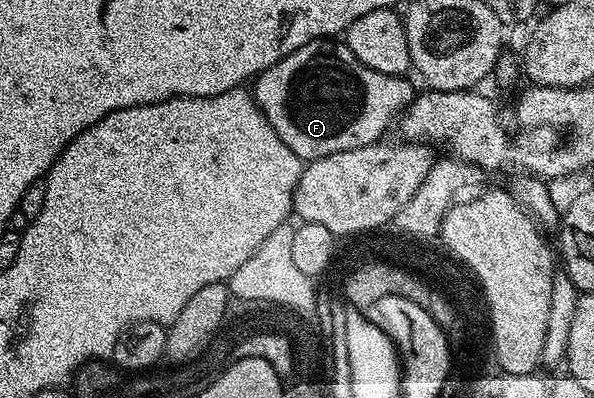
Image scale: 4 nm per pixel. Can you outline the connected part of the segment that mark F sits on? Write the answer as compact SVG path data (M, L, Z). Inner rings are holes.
M320 38L311 44L303 44L303 48L291 52L291 56L279 60L279 64L275 64L264 70L263 73L258 74L252 83L251 93L253 99L257 102L257 107L263 112L263 116L267 116L267 120L275 128L275 132L279 132L283 144L287 144L287 148L291 148L291 152L295 152L295 156L299 156L302 160L312 160L323 156L331 156L335 152L347 152L351 148L363 148L369 146L372 142L382 141L386 137L385 129L392 122L394 125L400 119L403 111L413 103L415 89L413 90L412 84L408 82L409 80L408 77L400 74L384 74L383 72L375 72L375 68L367 68L353 55L351 48L345 45L344 41Z

